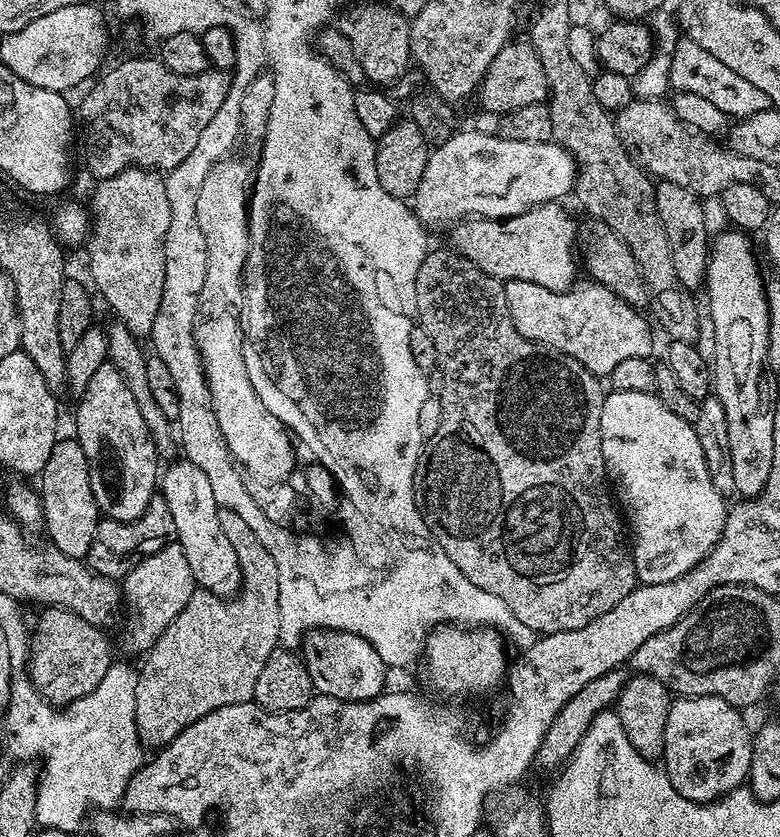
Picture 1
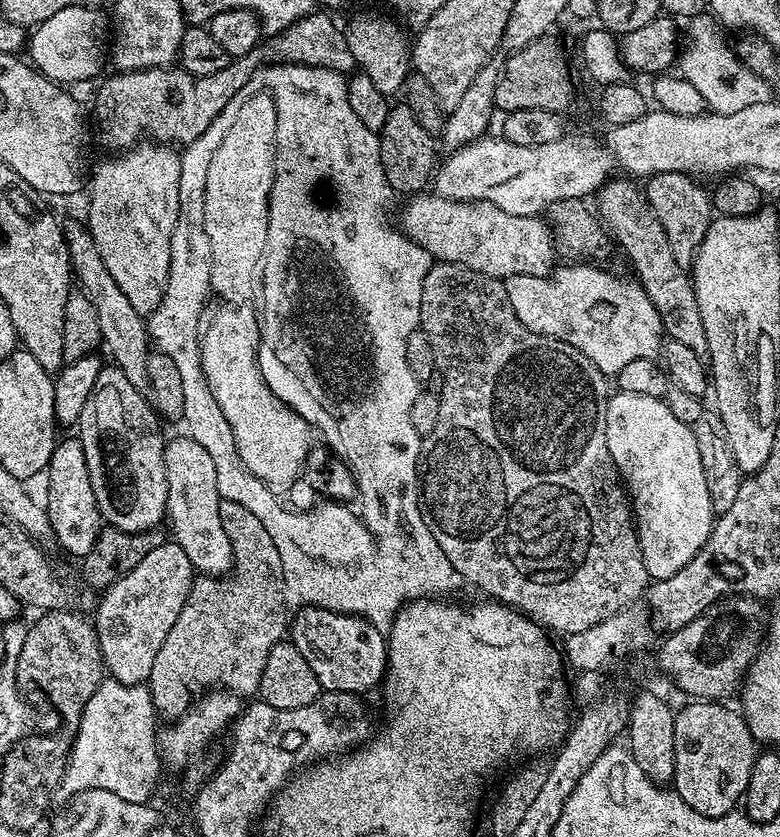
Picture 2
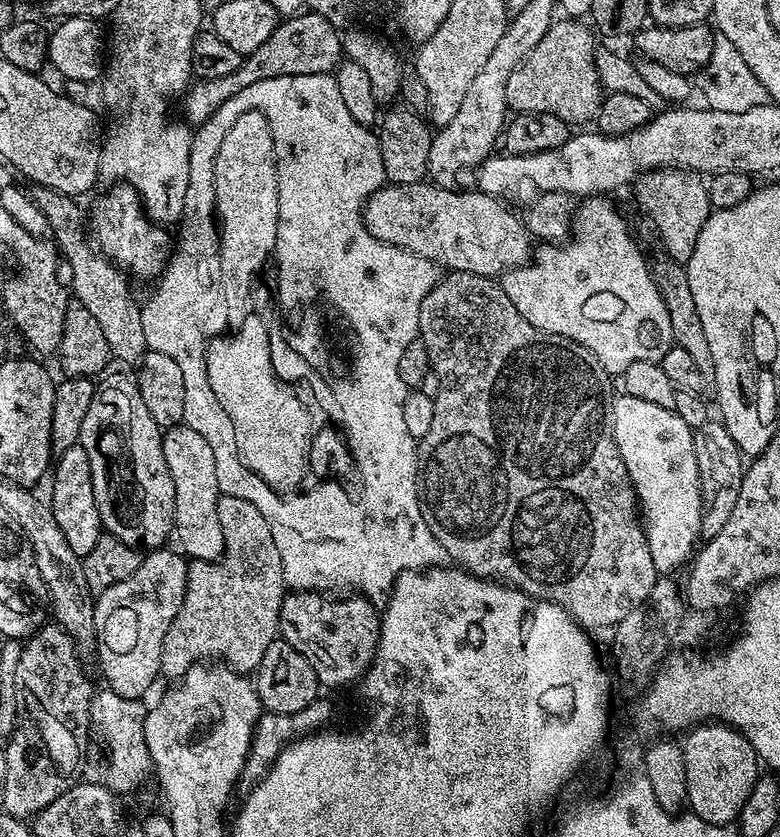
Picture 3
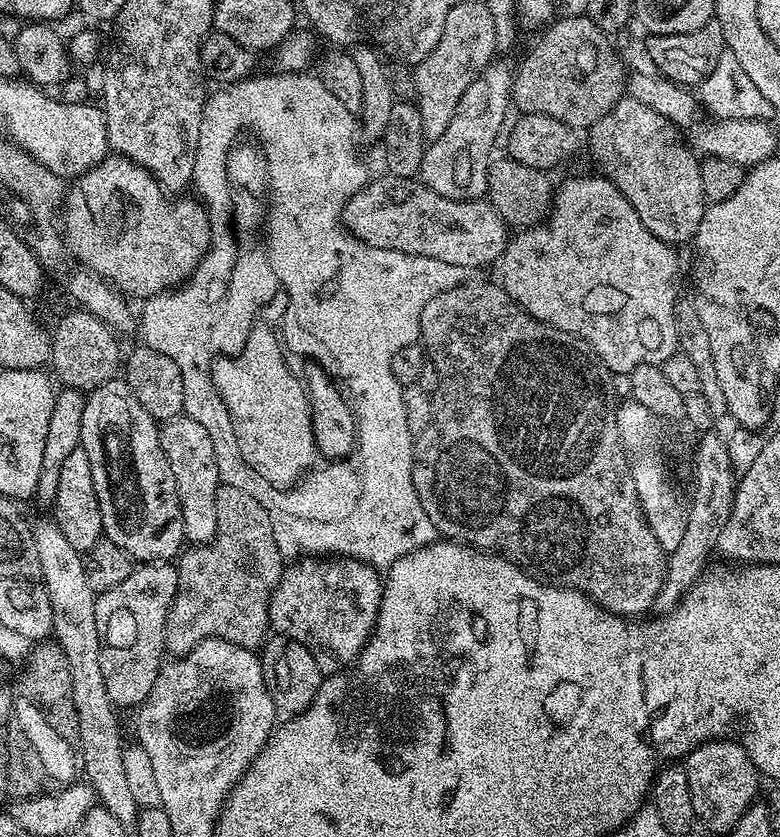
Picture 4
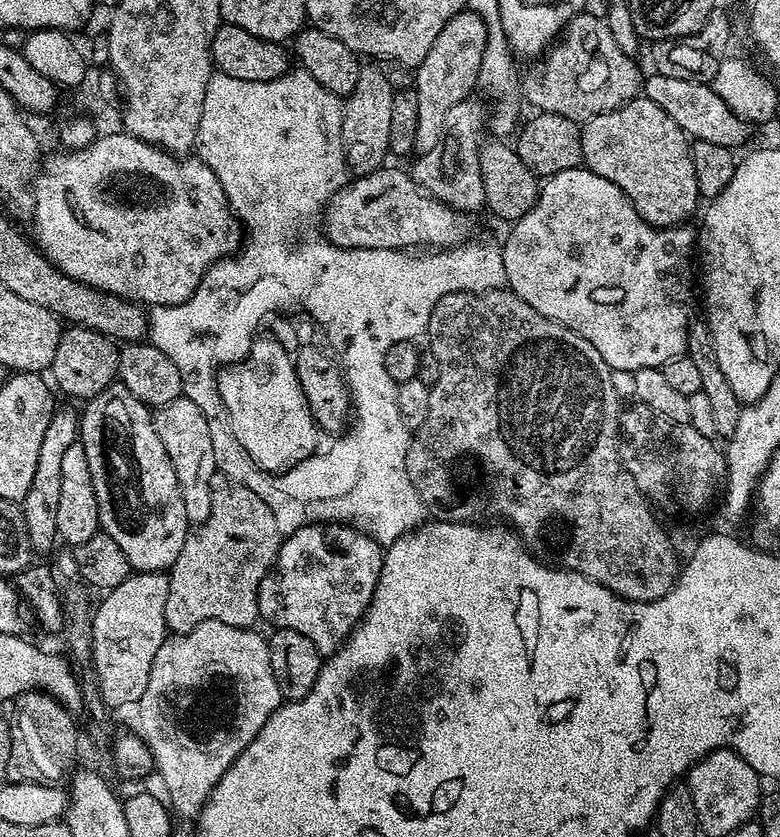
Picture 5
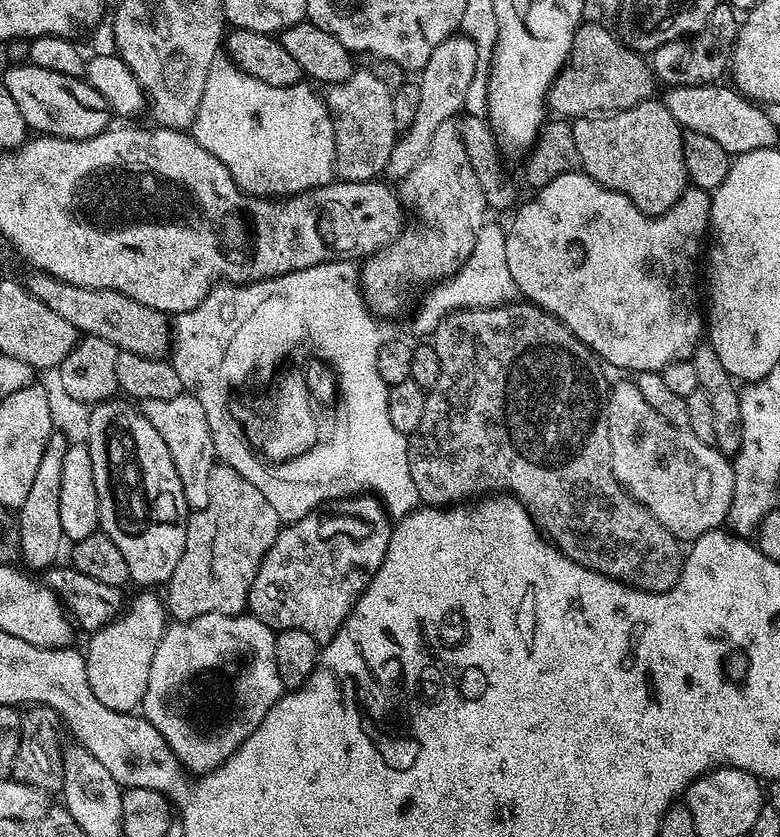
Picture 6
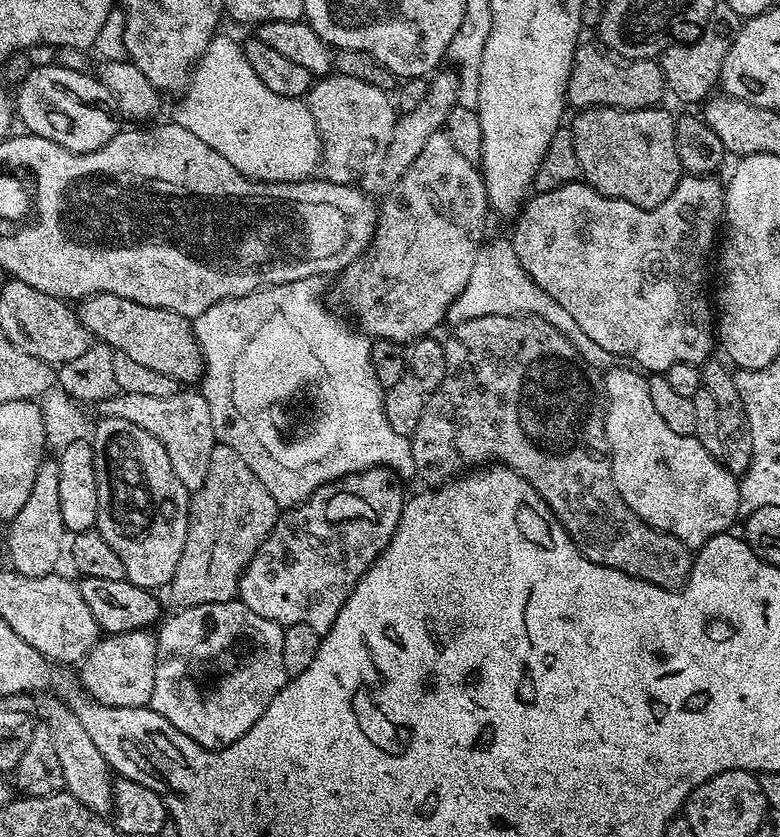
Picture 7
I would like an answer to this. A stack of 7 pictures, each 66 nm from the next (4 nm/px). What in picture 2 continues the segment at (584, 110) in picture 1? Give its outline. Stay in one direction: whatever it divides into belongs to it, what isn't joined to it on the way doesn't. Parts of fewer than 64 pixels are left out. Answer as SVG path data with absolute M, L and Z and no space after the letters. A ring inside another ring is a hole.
M613 178L595 193L595 200L594 208L600 217L601 224L608 229L619 251L621 248L628 255L628 260L636 271L633 272L635 279L639 280L640 285L646 290L650 302L654 302L654 310L658 310L658 318L664 327L665 337L674 342L684 343L688 349L694 350L694 354L707 357L706 329L702 326L702 313L698 310L698 298L694 294L691 275L682 266L678 266L678 262L674 262L674 250L670 250L666 230L662 230L662 222L658 222L643 187L632 178Z

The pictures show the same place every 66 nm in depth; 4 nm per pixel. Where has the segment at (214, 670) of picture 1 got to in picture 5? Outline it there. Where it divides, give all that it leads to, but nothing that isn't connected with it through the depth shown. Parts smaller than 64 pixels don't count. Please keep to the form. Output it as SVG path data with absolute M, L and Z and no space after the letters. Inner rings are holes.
M216 475L212 479L210 518L189 531L182 554L178 554L167 573L170 582L170 594L166 594L168 629L181 624L179 627L189 632L207 620L252 628L260 620L258 590L262 578L266 578L276 562L281 539L278 522L266 502L246 486Z

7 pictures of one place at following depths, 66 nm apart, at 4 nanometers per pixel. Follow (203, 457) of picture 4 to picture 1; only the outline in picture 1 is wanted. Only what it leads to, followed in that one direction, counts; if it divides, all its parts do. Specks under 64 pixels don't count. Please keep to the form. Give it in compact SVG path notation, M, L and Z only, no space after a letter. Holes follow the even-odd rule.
M176 458L169 464L172 465L165 472L163 469L158 488L174 518L175 543L180 544L186 554L190 574L194 574L196 580L202 580L202 568L206 568L206 564L210 564L208 568L216 568L218 562L224 562L224 566L234 564L234 548L218 522L218 505L206 474L187 458Z

